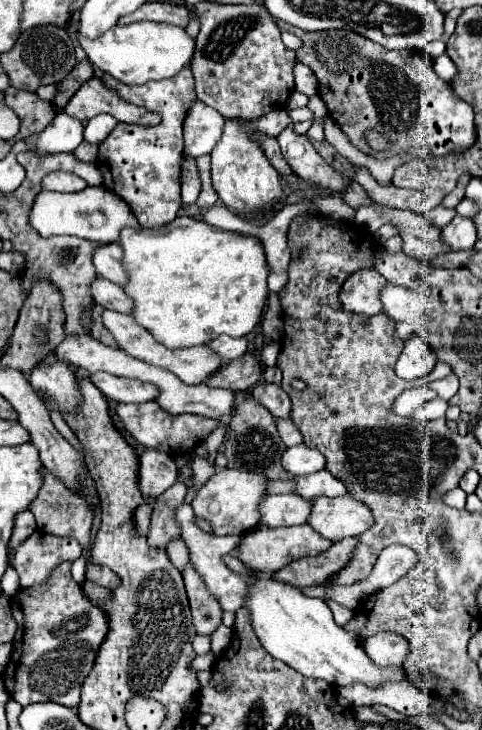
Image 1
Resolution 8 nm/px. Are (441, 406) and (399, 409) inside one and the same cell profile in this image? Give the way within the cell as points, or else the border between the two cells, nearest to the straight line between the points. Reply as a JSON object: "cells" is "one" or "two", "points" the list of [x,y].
{"cells":"two","points":[[411,418],[411,416],[420,407],[422,407],[424,403],[427,403],[430,399],[436,397]]}

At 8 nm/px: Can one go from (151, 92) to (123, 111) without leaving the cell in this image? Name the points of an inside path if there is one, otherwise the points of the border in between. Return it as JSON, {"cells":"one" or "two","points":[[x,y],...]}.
{"cells":"two","points":[[109,88],[116,91],[124,101],[132,105],[145,107],[148,111],[157,113],[161,119]]}

